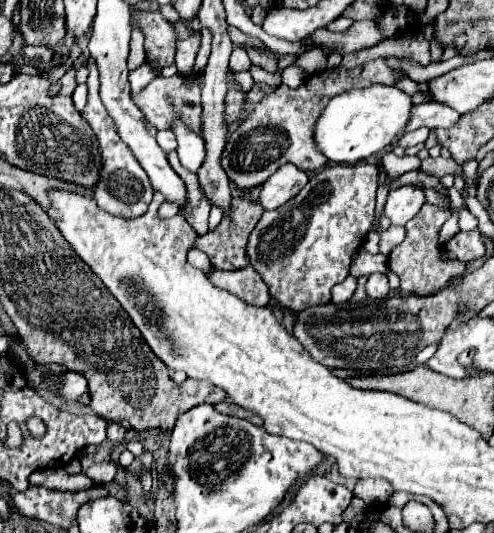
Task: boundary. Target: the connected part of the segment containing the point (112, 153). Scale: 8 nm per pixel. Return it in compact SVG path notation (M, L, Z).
M88 60L88 104L86 108L80 112L84 116L84 120L92 126L96 140L98 140L98 150L102 156L100 162L100 172L98 172L98 184L94 186L94 200L110 214L114 216L122 216L122 218L138 218L140 214L144 214L148 210L148 204L152 200L152 186L148 180L148 174L138 163L138 160L132 156L130 148L120 140L116 128L114 128L114 120L110 120L100 96L98 96L98 68L94 64L94 60Z

